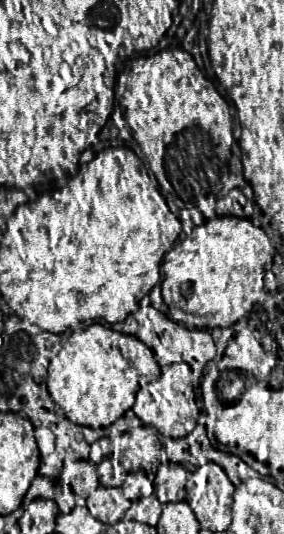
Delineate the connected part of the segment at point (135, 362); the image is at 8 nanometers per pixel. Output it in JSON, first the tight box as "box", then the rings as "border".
{"box":[48,323,160,429],"border":[[[94,323],[90,327],[86,327],[84,331],[74,331],[68,341],[62,345],[60,353],[50,361],[48,367],[48,393],[52,397],[52,401],[60,407],[62,415],[80,425],[80,427],[92,427],[92,429],[100,429],[100,427],[108,427],[114,421],[118,421],[132,405],[134,405],[134,397],[136,391],[142,387],[142,383],[154,381],[160,375],[158,363],[154,359],[154,353],[140,343],[136,337],[130,335],[122,335],[118,331],[106,329],[100,323]]]}

